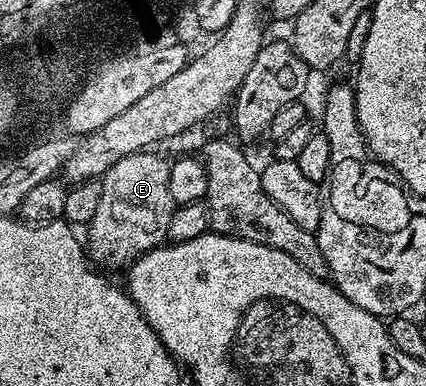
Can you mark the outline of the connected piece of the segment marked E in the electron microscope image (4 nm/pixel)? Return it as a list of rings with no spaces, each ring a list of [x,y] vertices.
[[[156,152],[131,154],[118,160],[118,164],[114,164],[114,168],[107,170],[99,181],[101,199],[98,203],[98,210],[86,226],[86,231],[88,231],[86,253],[93,263],[109,262],[112,266],[124,268],[141,258],[147,250],[155,250],[157,246],[165,245],[174,209],[168,187],[170,184],[169,159],[159,158]]]

